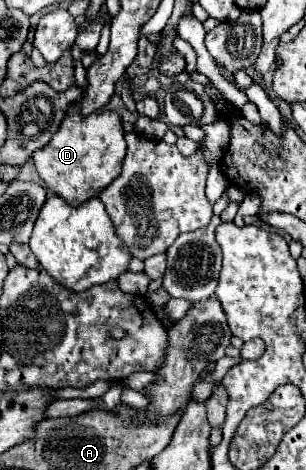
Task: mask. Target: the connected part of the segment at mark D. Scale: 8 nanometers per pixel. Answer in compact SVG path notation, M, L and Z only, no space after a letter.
M68 108L68 114L56 136L42 150L36 150L32 160L50 192L58 194L72 206L80 206L88 198L98 196L100 190L118 178L124 154L126 140L120 116L116 112L92 112L90 116L82 118L76 108Z

